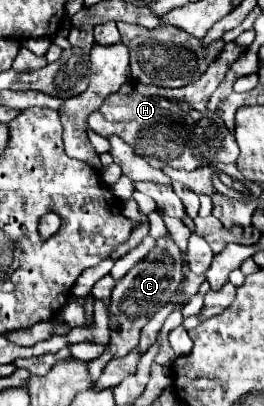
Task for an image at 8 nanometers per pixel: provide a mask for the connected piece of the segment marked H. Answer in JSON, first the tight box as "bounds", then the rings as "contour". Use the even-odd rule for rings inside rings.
{"bounds":[88,41,246,171],"contour":[[[230,41],[220,57],[208,67],[204,77],[180,89],[162,89],[156,85],[144,85],[138,81],[126,81],[116,93],[106,97],[104,105],[88,117],[88,125],[102,137],[118,135],[124,139],[138,155],[142,155],[152,167],[164,169],[184,169],[194,171],[198,167],[208,167],[214,163],[236,163],[238,145],[224,125],[224,121],[208,111],[208,97],[216,91],[220,81],[224,79],[230,65],[244,53],[246,49],[234,41]]]}

